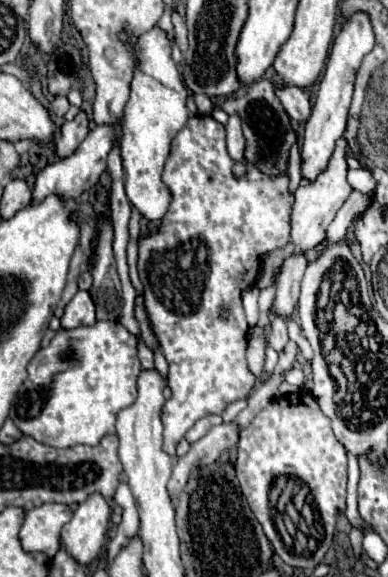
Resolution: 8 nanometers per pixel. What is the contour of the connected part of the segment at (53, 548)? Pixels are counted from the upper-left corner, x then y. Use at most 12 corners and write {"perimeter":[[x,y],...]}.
{"perimeter":[[42,504],[26,512],[20,544],[52,558],[72,510]]}

